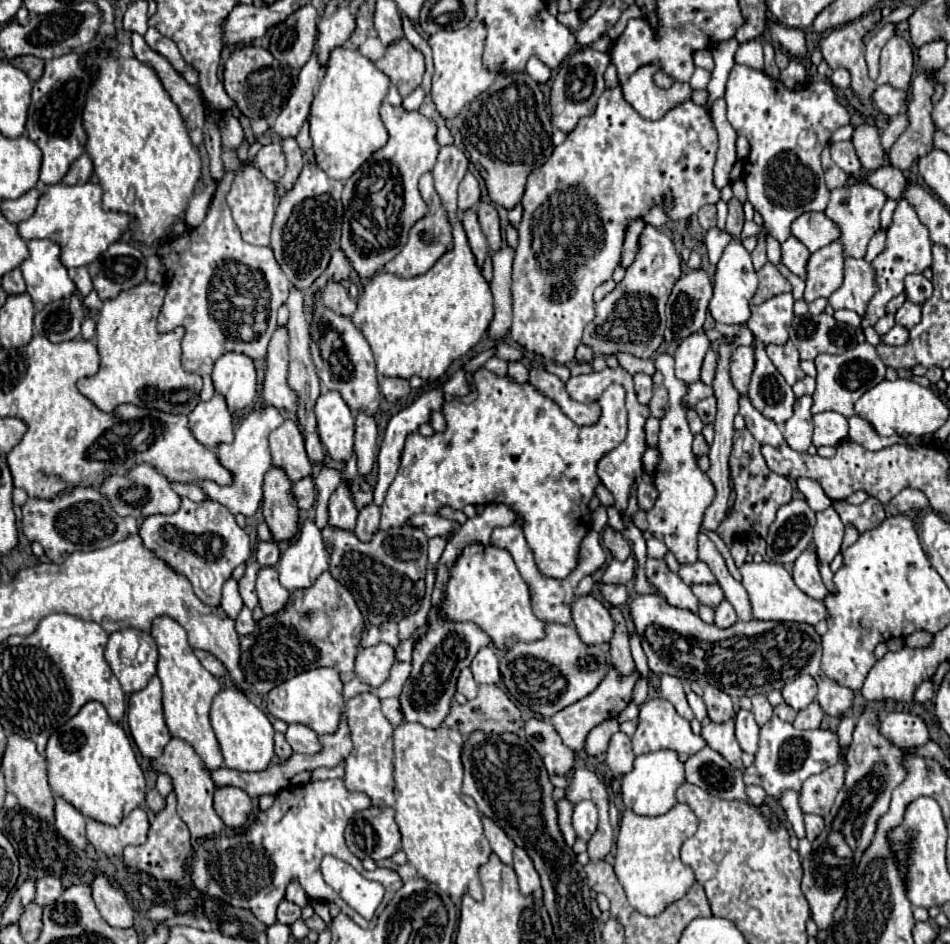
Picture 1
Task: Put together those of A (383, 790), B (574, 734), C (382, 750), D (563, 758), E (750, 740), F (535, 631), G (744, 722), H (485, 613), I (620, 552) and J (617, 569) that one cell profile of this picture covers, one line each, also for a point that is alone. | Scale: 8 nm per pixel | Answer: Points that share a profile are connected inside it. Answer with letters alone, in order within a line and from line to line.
A C
B
D
E G
F H
I
J

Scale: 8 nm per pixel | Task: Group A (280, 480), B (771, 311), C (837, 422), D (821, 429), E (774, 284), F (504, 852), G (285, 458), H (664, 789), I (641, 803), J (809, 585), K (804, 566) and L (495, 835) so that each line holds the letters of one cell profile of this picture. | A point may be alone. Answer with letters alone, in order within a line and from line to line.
A
B
C D
E
F L
G
H I
J K

